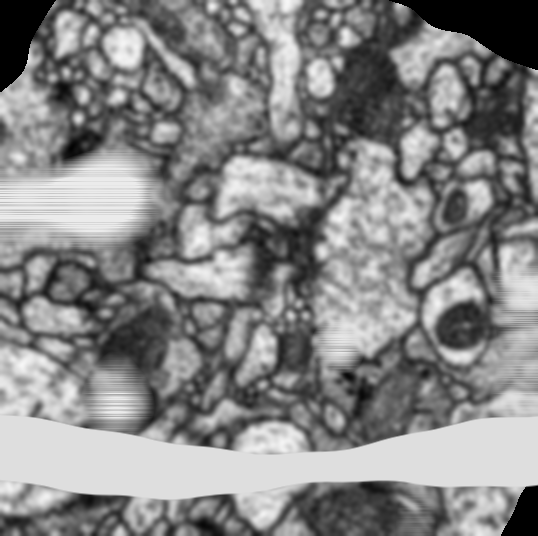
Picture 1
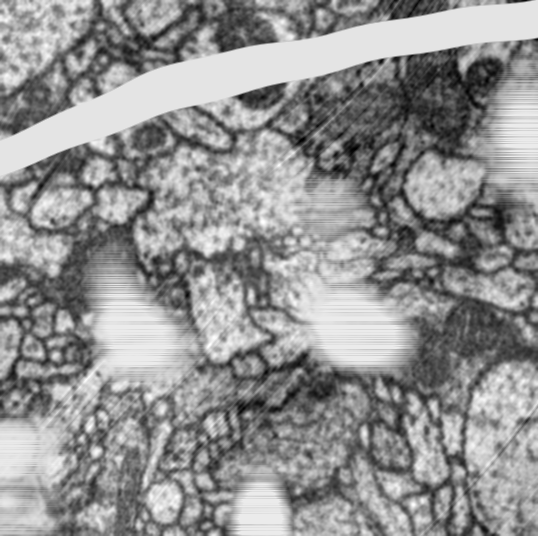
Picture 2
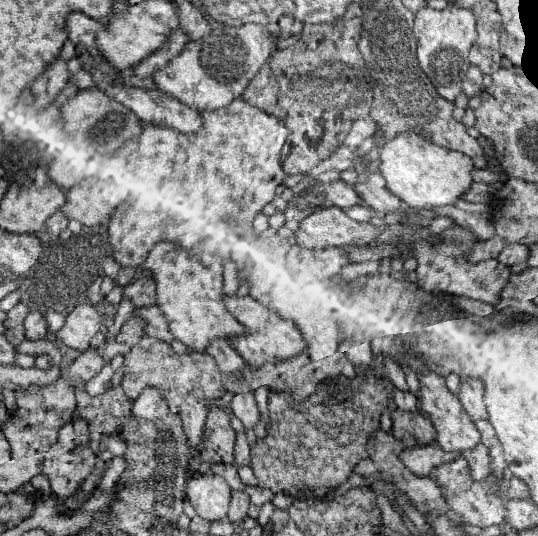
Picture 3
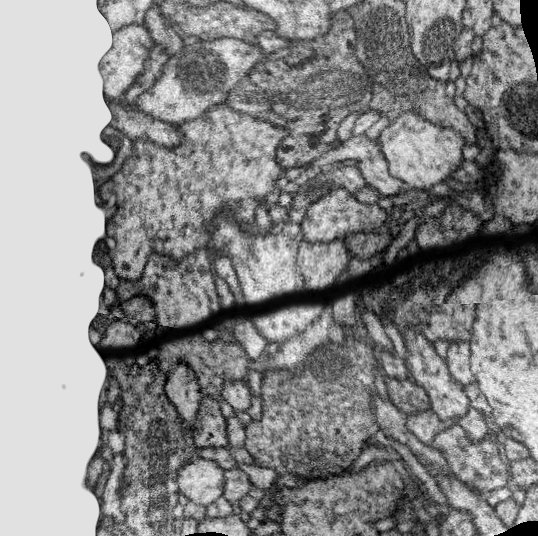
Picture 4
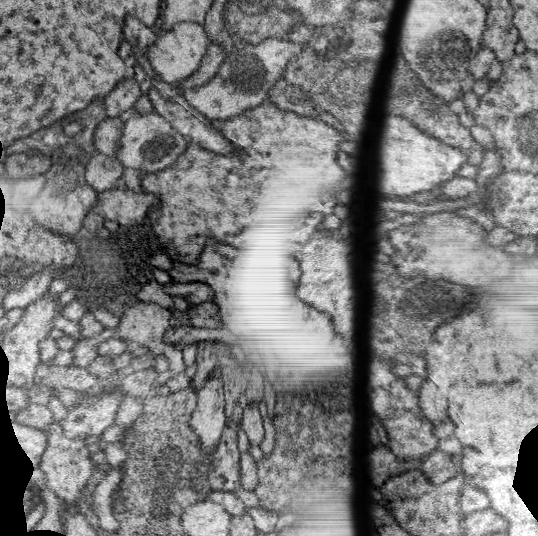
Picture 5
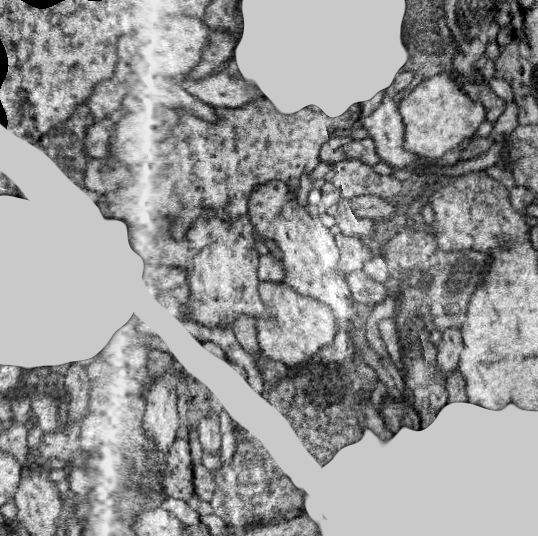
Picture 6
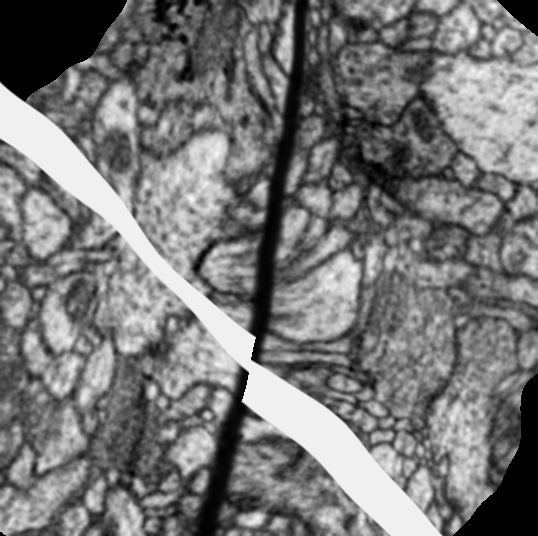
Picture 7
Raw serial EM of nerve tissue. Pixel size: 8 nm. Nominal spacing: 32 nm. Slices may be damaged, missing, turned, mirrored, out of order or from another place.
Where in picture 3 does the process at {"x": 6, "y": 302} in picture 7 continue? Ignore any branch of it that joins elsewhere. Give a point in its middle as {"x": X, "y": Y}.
{"x": 48, "y": 86}

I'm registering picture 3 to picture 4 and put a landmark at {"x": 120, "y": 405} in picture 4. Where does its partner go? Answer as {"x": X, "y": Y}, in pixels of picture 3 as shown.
{"x": 82, "y": 427}

